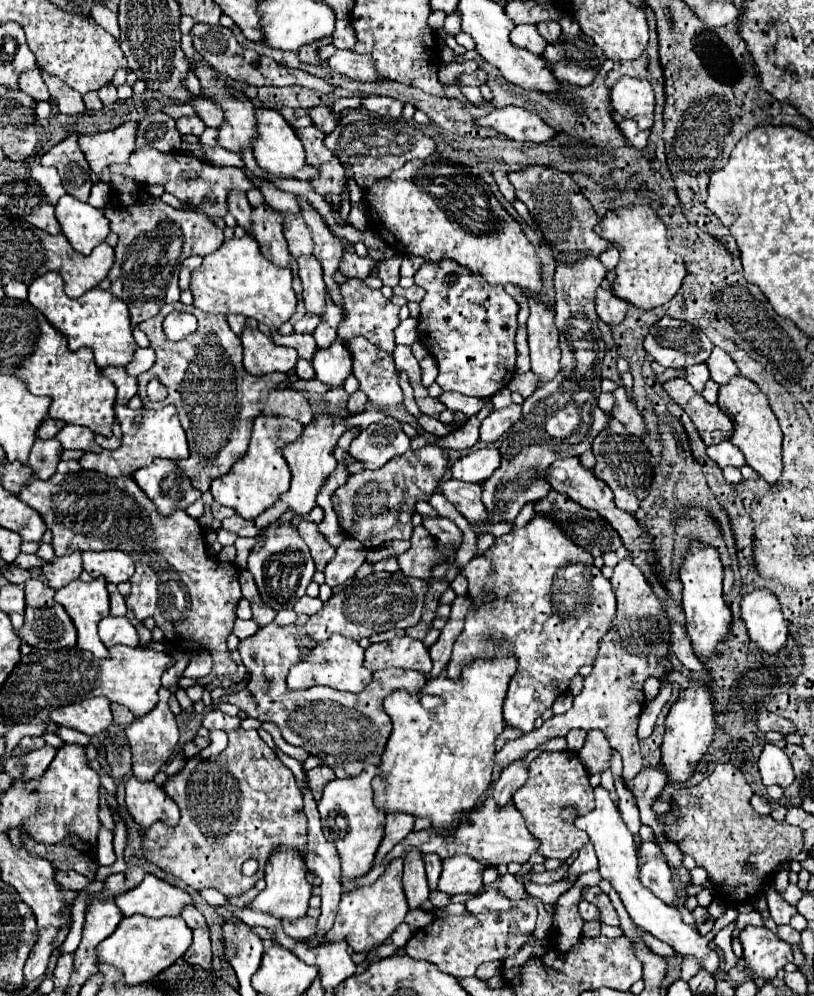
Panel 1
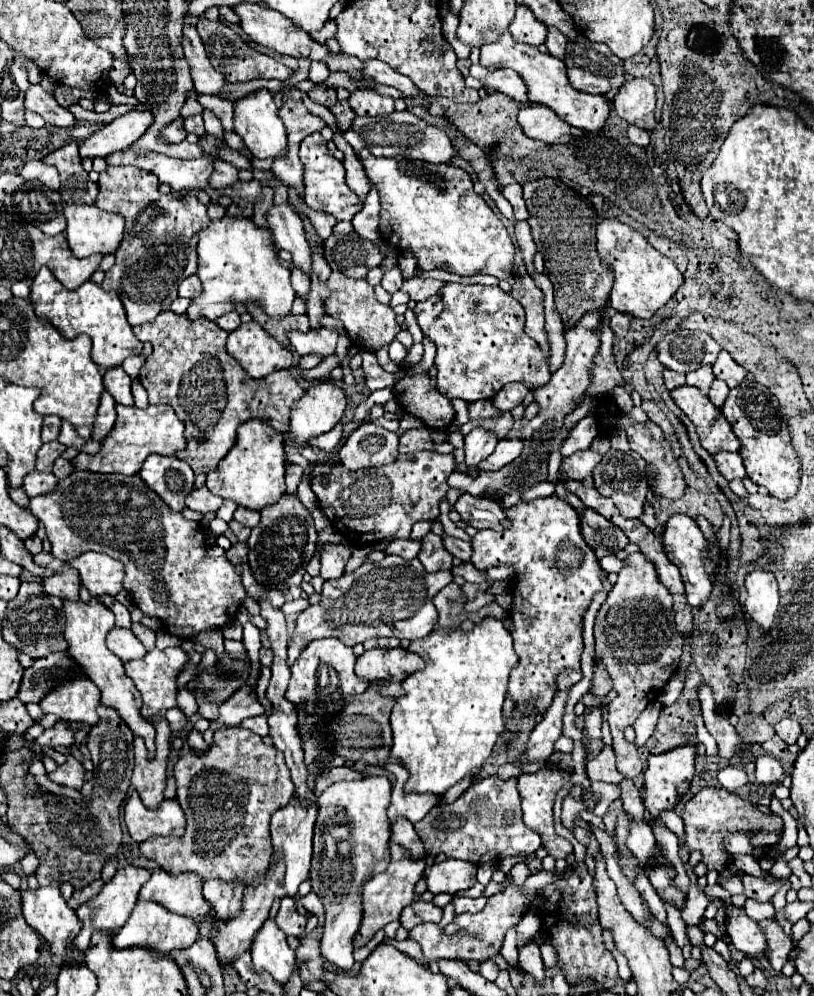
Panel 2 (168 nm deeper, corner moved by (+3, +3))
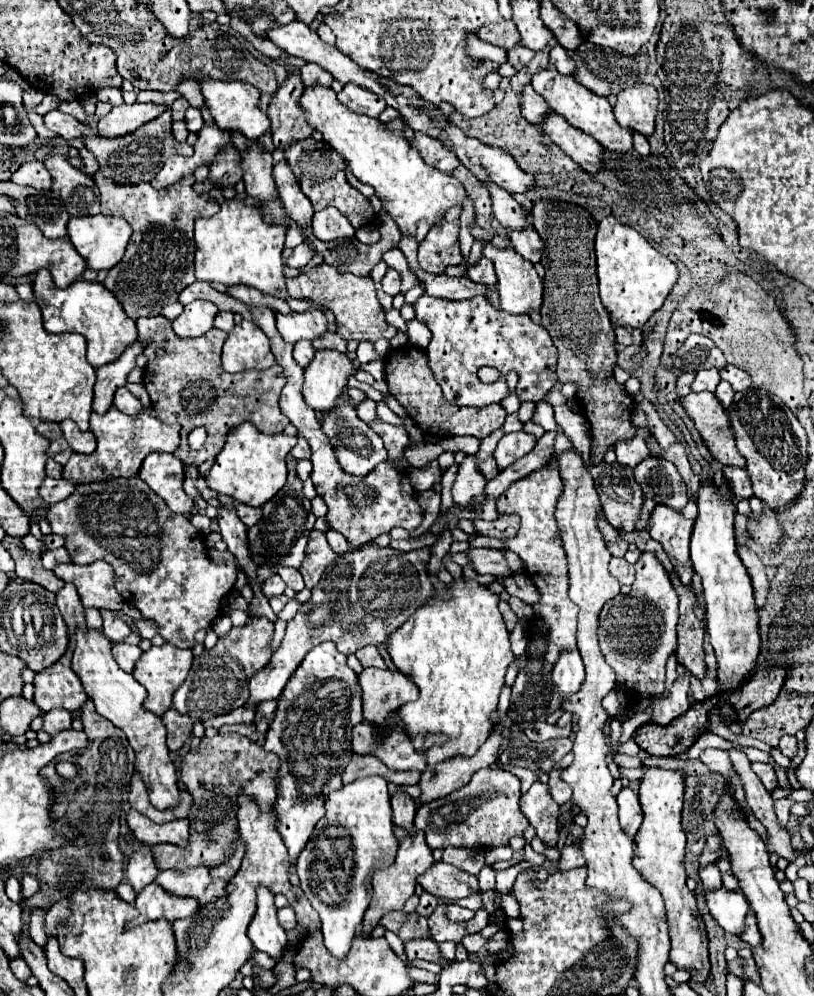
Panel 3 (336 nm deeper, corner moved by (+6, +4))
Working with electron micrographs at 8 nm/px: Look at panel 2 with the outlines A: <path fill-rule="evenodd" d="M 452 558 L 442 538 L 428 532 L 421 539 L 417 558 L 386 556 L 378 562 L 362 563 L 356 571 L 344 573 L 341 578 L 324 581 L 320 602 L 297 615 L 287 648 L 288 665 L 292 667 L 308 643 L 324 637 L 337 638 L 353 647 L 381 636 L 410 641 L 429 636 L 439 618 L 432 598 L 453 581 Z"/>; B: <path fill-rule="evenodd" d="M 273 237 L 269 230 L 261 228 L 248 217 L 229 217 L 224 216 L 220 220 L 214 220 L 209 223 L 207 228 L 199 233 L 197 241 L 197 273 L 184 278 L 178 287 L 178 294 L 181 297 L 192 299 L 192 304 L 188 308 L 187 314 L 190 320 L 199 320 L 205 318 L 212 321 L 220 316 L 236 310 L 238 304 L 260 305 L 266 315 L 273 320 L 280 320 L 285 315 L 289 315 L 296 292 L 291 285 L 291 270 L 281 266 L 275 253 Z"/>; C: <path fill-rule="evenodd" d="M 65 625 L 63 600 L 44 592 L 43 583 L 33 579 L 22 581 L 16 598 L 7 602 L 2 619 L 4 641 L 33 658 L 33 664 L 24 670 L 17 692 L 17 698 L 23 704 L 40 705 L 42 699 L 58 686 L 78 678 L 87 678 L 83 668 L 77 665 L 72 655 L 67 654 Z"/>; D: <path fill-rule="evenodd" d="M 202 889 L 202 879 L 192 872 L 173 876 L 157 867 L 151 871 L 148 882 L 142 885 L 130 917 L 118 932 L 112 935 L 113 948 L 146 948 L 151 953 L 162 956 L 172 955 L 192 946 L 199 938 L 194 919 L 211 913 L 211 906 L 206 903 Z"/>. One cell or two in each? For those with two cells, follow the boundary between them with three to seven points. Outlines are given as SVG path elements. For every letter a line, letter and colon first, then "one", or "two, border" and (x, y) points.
A: two, border (418, 557), (417, 559), (427, 571), (449, 571)
B: two, border (197, 273), (201, 291), (192, 299)
C: two, border (66, 652), (54, 651), (47, 655), (36, 656), (33, 659)
D: two, border (137, 901), (139, 899), (155, 901), (169, 911), (186, 915), (193, 919)

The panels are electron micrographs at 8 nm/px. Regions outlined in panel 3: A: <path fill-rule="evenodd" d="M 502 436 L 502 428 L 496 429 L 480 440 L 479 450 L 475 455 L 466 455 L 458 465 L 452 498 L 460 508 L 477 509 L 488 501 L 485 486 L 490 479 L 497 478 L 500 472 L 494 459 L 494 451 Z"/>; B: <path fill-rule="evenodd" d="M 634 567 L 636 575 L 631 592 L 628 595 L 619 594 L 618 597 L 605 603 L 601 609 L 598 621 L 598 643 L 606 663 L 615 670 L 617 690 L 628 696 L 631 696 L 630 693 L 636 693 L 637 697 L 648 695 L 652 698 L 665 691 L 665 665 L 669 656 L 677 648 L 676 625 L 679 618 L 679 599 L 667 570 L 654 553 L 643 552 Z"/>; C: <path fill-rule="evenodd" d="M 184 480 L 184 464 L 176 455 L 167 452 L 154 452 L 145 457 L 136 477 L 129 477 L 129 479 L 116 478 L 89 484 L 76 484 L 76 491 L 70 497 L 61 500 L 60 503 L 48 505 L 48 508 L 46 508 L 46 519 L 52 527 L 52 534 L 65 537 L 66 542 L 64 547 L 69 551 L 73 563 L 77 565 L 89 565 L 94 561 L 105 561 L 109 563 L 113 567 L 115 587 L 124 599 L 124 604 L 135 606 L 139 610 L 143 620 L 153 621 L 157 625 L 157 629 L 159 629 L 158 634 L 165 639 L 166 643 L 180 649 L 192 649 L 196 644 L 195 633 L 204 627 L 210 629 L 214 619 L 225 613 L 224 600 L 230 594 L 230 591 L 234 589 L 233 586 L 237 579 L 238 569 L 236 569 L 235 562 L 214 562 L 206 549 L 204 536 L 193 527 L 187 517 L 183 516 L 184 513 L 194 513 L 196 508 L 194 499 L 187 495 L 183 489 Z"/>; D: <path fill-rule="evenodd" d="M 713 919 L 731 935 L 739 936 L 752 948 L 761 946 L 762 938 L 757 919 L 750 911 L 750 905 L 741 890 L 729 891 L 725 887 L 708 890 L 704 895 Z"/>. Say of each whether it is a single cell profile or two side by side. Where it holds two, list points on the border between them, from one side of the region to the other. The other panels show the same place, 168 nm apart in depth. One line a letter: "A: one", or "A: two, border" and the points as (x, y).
A: two, border (474, 455), (476, 468), (486, 481)
B: one
C: two, border (137, 476), (170, 510), (182, 514)
D: two, border (749, 911), (744, 917), (743, 930), (739, 935)

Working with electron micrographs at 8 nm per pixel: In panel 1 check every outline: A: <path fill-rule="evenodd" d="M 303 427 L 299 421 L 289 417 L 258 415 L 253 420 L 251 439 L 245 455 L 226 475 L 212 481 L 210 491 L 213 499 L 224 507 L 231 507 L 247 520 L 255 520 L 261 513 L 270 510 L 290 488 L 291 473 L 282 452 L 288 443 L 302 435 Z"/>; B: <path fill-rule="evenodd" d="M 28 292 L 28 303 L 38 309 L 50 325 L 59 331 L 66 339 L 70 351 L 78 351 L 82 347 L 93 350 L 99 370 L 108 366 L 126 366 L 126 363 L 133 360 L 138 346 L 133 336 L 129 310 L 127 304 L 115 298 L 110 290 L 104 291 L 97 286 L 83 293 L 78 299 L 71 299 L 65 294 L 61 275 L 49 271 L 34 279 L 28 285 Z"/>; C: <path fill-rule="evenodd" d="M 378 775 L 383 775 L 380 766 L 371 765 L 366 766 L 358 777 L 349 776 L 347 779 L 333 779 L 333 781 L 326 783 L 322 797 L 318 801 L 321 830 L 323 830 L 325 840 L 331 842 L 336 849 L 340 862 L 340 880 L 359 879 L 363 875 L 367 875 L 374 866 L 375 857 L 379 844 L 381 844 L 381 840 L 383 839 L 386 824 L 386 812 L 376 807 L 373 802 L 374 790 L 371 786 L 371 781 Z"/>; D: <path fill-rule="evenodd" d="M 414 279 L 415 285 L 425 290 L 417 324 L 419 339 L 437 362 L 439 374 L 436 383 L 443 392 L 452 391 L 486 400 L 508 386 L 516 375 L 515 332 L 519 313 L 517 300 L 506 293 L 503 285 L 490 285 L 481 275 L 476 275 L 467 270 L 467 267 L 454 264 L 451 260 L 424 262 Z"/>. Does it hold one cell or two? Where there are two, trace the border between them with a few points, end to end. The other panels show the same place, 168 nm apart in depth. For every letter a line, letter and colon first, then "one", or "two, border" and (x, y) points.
A: one
B: one
C: one
D: one

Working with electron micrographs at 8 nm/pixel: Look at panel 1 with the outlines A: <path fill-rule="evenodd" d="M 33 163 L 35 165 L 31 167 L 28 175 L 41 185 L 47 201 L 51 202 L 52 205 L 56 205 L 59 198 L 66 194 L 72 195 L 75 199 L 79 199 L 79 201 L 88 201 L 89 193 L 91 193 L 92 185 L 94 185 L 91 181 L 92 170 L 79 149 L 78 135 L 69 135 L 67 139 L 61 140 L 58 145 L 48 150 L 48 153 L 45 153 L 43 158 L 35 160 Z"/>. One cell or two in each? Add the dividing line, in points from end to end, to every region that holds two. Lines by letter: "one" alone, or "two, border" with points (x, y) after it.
A: two, border (37, 160), (44, 165), (52, 166), (58, 172), (66, 193)

